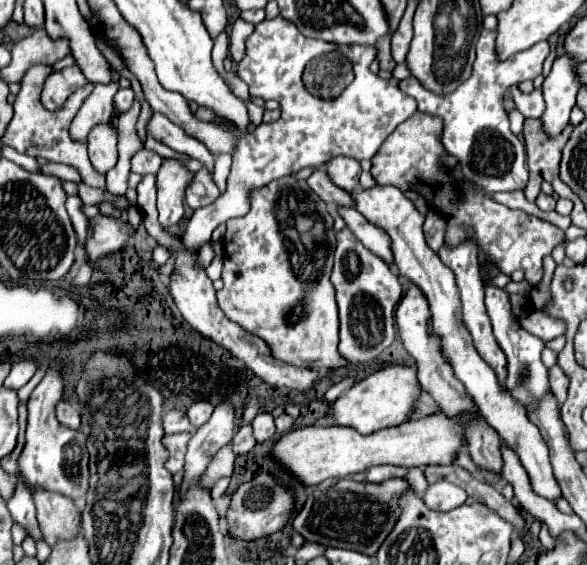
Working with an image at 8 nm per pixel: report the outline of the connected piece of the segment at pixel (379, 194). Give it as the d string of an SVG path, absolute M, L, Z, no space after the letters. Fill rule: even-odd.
M375 185L371 189L357 189L351 193L351 197L355 201L355 209L359 209L369 223L381 227L389 235L391 251L393 251L393 259L399 269L399 275L407 277L427 297L429 309L433 315L433 333L439 337L439 353L447 359L447 363L451 363L455 377L463 383L467 395L471 395L473 403L477 405L477 411L501 435L505 445L517 451L521 465L525 467L531 479L533 491L545 499L557 501L561 497L561 491L551 471L549 449L543 437L539 435L539 429L527 419L527 413L523 411L523 407L519 407L519 403L511 399L511 391L507 391L505 385L501 387L495 371L491 371L491 367L475 351L471 343L471 333L467 331L467 327L463 327L463 315L459 307L459 289L455 289L455 275L449 267L443 267L441 259L425 243L423 229L421 229L425 217L401 193L401 189L393 185Z

